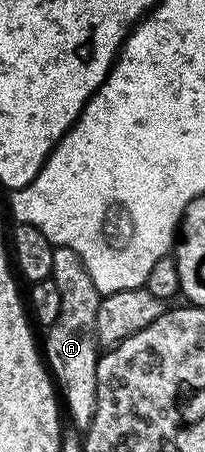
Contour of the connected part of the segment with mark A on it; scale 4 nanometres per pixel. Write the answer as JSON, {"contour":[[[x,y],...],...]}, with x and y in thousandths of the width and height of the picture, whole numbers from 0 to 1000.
{"contour":[[[268,544],[254,558],[254,602],[239,615],[293,644],[293,699],[220,732],[215,799],[293,865],[312,907],[385,947],[434,942],[468,898],[468,805],[488,790],[488,768],[468,743],[468,681],[483,648],[429,593],[390,577],[390,566],[351,549]]]}

